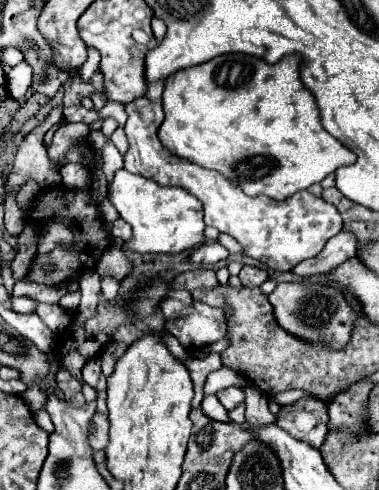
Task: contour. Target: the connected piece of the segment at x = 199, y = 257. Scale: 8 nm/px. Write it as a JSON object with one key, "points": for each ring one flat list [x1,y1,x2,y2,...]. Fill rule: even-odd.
{"points":[[214,242,214,244,204,244,204,246,196,248,196,250,192,250,190,262,192,264,202,264,204,262,204,266,212,266,218,260,224,260,226,256,228,256,228,250,222,244]]}

